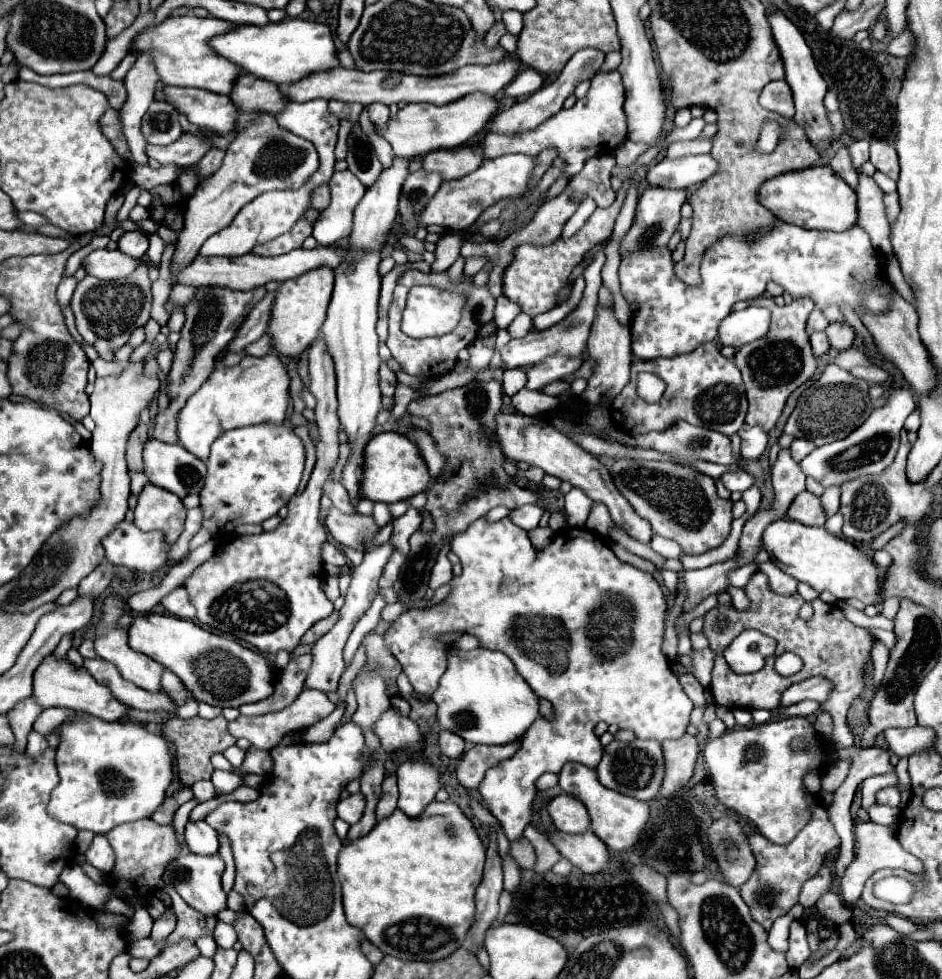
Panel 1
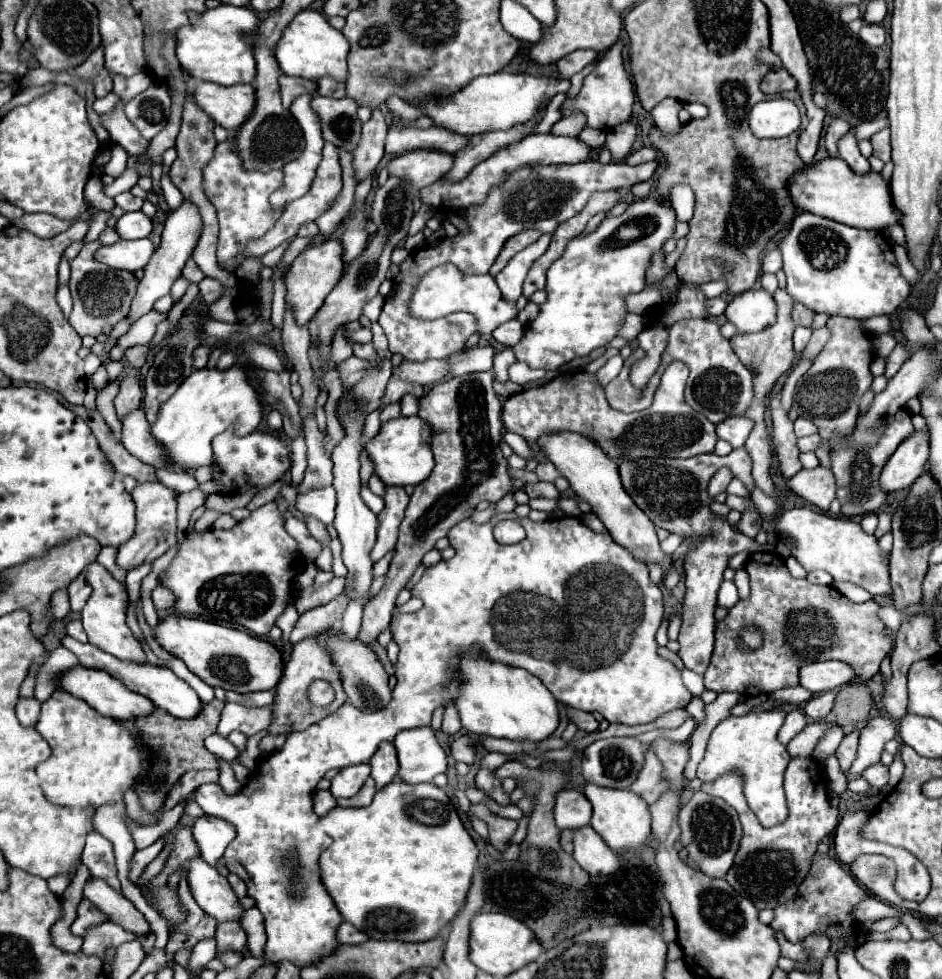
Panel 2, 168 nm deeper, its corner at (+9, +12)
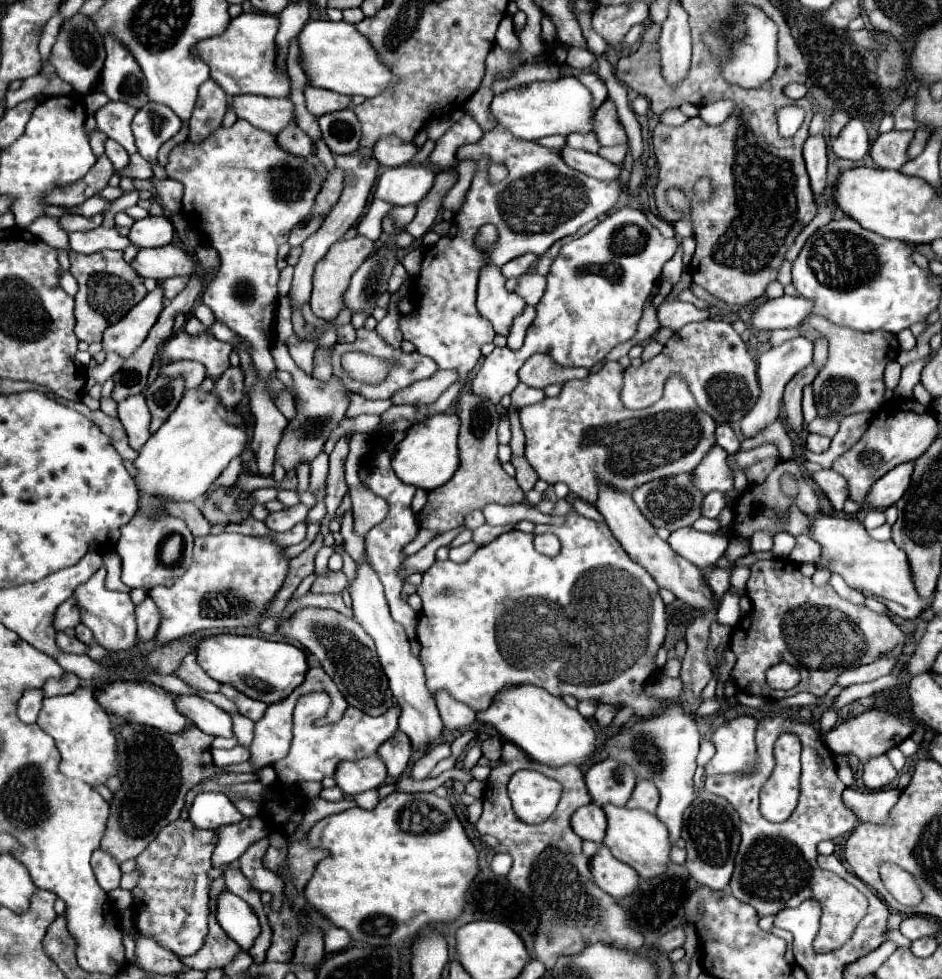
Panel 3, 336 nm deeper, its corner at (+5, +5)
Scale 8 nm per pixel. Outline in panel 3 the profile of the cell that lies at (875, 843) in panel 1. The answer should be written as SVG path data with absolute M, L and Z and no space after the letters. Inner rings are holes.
M883 863L880 866L880 875L886 889L892 893L892 897L898 903L914 907L922 901L922 891L914 875L910 875L908 871L902 871L902 867L894 863Z

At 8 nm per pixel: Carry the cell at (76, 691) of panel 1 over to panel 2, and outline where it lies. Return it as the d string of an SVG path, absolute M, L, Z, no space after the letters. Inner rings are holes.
M82 666L72 668L70 672L66 672L60 678L60 688L66 688L70 694L86 700L92 708L96 708L98 712L102 712L104 716L110 716L114 720L134 720L138 716L148 716L154 710L154 704L146 696L128 690L122 684L122 680L116 680L108 672L100 672L100 670L92 670L92 668L82 668Z

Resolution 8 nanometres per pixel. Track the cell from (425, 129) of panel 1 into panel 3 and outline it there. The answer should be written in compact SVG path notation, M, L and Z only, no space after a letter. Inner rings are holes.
M560 77L556 81L536 81L524 87L508 89L496 95L490 103L494 121L506 127L514 137L540 139L546 135L568 135L572 131L592 131L592 96L590 91L576 77Z

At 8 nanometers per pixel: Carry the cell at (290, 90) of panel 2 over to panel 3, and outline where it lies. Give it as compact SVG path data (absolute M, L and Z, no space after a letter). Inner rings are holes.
M310 85L304 89L304 97L306 97L308 111L316 117L350 107L350 97L328 91L328 89L316 89L316 87L310 87Z

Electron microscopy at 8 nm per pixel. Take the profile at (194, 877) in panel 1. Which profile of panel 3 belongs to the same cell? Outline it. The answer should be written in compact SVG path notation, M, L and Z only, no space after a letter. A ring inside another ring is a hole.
M222 891L218 895L216 919L226 935L230 935L230 939L234 939L246 951L260 933L260 923L252 907L232 891Z

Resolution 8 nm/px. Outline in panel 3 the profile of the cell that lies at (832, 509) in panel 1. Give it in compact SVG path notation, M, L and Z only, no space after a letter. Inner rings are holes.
M818 315L808 317L806 325L824 333L830 341L828 361L812 383L818 415L830 417L830 415L854 415L862 411L878 411L884 395L884 381L882 381L884 367L898 353L896 337L886 331L874 331L874 333L854 331L848 327L834 325Z

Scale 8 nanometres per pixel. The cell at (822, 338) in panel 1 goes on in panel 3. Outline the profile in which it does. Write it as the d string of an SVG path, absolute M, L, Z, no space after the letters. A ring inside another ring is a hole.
M796 337L796 339L784 341L782 345L772 347L766 353L760 355L760 359L758 359L758 381L760 381L760 389L762 391L760 391L760 397L758 397L756 405L742 419L742 433L744 433L744 437L756 435L768 423L778 419L780 405L782 405L782 393L784 393L786 383L792 379L792 375L796 375L800 369L804 369L810 363L812 363L812 341L808 341L806 337Z

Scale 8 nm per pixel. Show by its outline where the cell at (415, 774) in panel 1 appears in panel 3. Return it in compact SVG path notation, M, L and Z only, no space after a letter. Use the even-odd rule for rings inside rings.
M366 553L358 561L356 577L350 583L348 591L350 591L352 603L354 603L354 617L366 629L366 633L374 639L380 663L382 663L384 673L390 681L390 689L392 689L394 697L398 699L398 703L402 707L400 731L410 737L412 749L416 753L426 753L432 747L432 741L436 741L442 735L442 719L438 715L438 709L436 709L436 703L434 703L432 695L426 689L424 667L422 667L418 657L410 655L410 645L408 645L404 627L390 617L382 583L378 579L376 571L370 567L370 561L366 559Z

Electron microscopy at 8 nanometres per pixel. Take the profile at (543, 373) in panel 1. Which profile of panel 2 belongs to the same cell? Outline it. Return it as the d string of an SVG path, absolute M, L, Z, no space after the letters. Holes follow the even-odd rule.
M644 198L634 200L620 216L606 216L594 232L572 238L566 252L548 270L546 302L540 304L536 320L528 324L522 340L514 346L516 358L530 368L558 370L562 364L606 346L626 320L626 294L646 288L650 258L672 238L674 228L672 206L656 198Z

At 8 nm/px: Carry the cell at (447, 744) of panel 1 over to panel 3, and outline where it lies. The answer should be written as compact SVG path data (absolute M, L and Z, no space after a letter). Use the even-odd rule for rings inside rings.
M438 691L434 699L436 699L436 707L440 711L440 717L444 721L444 729L464 731L474 723L476 713L468 705L454 701L446 691Z

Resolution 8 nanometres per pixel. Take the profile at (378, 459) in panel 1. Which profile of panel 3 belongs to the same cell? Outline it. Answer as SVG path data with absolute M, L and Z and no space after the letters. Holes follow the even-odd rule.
M454 413L432 415L426 417L422 423L414 423L392 453L392 469L398 475L398 479L406 485L422 487L426 491L444 485L458 469L458 427L460 421Z

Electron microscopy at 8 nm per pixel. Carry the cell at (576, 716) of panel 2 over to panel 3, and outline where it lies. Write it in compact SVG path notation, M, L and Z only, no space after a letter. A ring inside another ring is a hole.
M600 705L600 707L596 709L596 713L594 713L594 719L596 719L596 723L598 723L600 727L608 727L614 715L616 715L616 709L614 709L614 707L610 707L610 705Z

